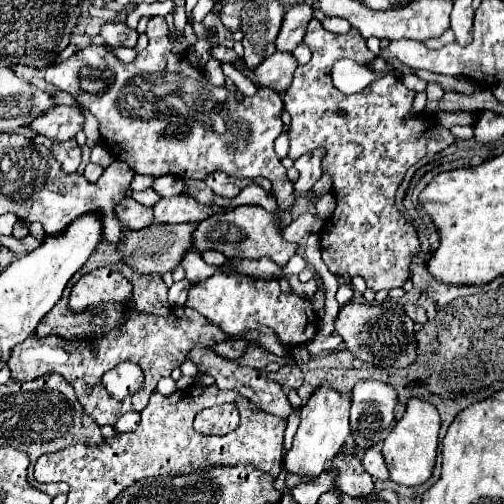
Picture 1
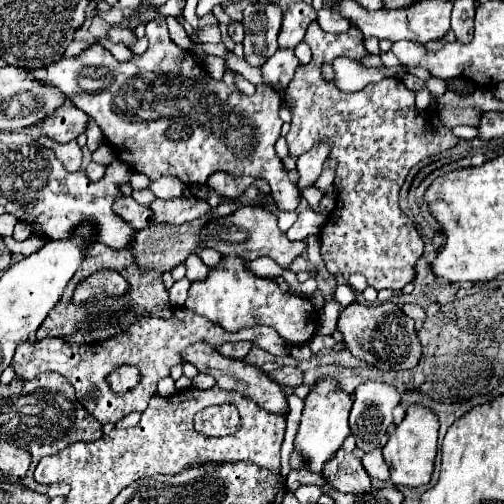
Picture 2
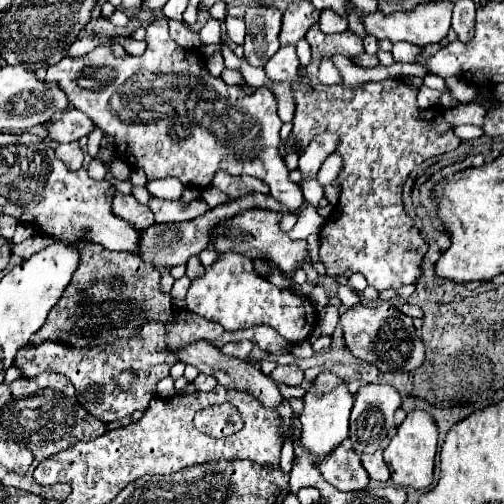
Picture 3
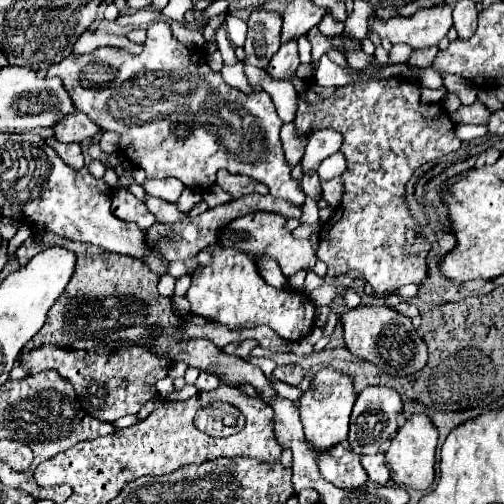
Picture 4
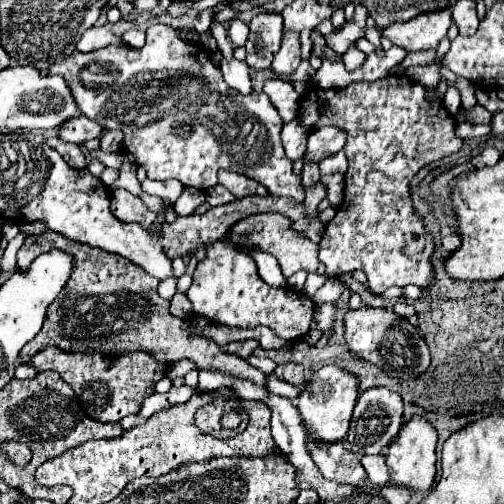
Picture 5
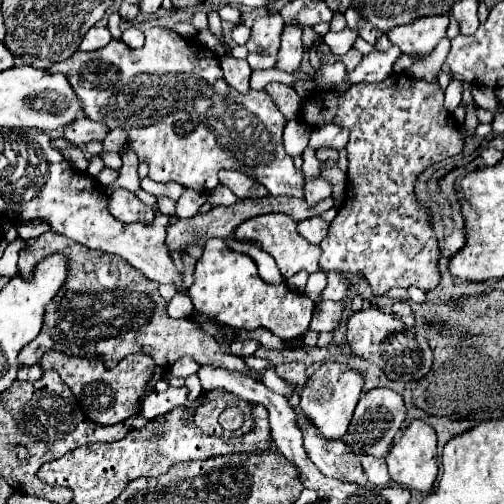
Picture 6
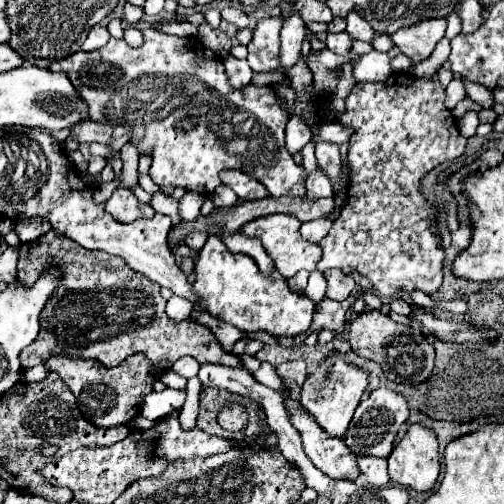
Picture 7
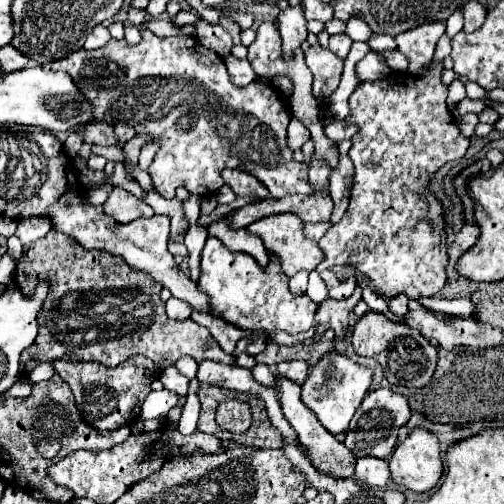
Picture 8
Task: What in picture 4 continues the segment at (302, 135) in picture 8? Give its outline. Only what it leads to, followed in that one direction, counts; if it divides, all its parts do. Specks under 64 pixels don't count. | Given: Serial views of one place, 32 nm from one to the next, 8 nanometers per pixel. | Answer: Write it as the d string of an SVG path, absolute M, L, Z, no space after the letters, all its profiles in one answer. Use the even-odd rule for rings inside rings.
M292 122L282 126L280 138L282 138L282 146L284 146L286 160L288 160L290 168L294 168L294 166L298 164L298 160L302 158L302 154L304 154L306 142L302 142L302 140L296 136L296 130L294 130L294 124L292 124Z

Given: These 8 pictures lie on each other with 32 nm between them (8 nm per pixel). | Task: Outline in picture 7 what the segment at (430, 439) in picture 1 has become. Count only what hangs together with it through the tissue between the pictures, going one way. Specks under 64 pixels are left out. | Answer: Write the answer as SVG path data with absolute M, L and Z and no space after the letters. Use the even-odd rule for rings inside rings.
M412 424L406 430L400 444L396 444L392 454L388 456L388 470L390 470L392 482L396 482L404 488L412 488L418 492L432 490L432 486L440 474L440 454L438 454L436 434L422 424Z

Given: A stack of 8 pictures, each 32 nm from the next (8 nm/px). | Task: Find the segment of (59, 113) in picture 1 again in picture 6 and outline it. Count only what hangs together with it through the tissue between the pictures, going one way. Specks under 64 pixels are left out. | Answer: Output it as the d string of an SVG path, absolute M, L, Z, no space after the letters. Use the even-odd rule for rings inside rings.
M82 116L80 120L74 120L72 124L68 124L68 128L64 128L64 140L82 146L90 140L104 140L104 136L108 134L108 128L100 122L94 122L86 116Z

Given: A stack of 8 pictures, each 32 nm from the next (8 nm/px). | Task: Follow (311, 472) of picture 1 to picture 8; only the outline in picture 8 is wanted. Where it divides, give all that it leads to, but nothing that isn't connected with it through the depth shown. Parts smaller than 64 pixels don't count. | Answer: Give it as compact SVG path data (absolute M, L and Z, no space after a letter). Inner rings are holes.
M330 352L322 356L322 360L316 364L316 368L308 374L306 382L302 384L302 400L308 410L312 410L318 418L318 422L334 436L344 434L348 430L348 424L360 406L364 394L368 392L372 384L372 370L366 366L360 366L352 362L350 358Z

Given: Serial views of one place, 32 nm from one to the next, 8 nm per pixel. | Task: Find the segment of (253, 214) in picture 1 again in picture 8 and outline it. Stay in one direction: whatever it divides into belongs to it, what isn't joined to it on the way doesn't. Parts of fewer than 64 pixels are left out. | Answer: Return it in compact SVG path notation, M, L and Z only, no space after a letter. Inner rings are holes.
M274 214L274 216L266 216L262 220L248 224L246 232L260 236L268 254L272 254L272 258L278 260L280 270L286 276L294 276L300 270L312 272L318 266L318 262L322 262L322 258L324 258L324 252L320 250L320 246L316 242L304 238L302 226L304 226L304 222L296 214Z

